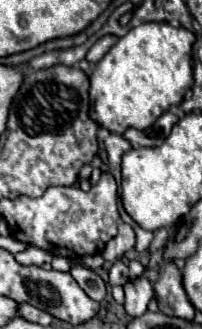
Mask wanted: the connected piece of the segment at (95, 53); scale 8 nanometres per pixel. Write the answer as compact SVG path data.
M104 35L104 37L100 37L100 39L90 47L90 51L88 51L86 59L88 59L90 63L100 61L100 59L106 55L106 51L108 51L116 41L118 41L118 37L116 37L116 35Z

